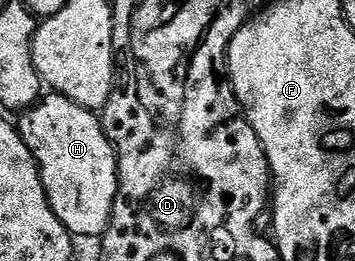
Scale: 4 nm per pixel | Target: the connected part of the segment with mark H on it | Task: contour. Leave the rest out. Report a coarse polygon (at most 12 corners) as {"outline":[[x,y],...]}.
{"outline":[[49,94],[20,120],[45,196],[104,236],[117,153],[100,119]]}

